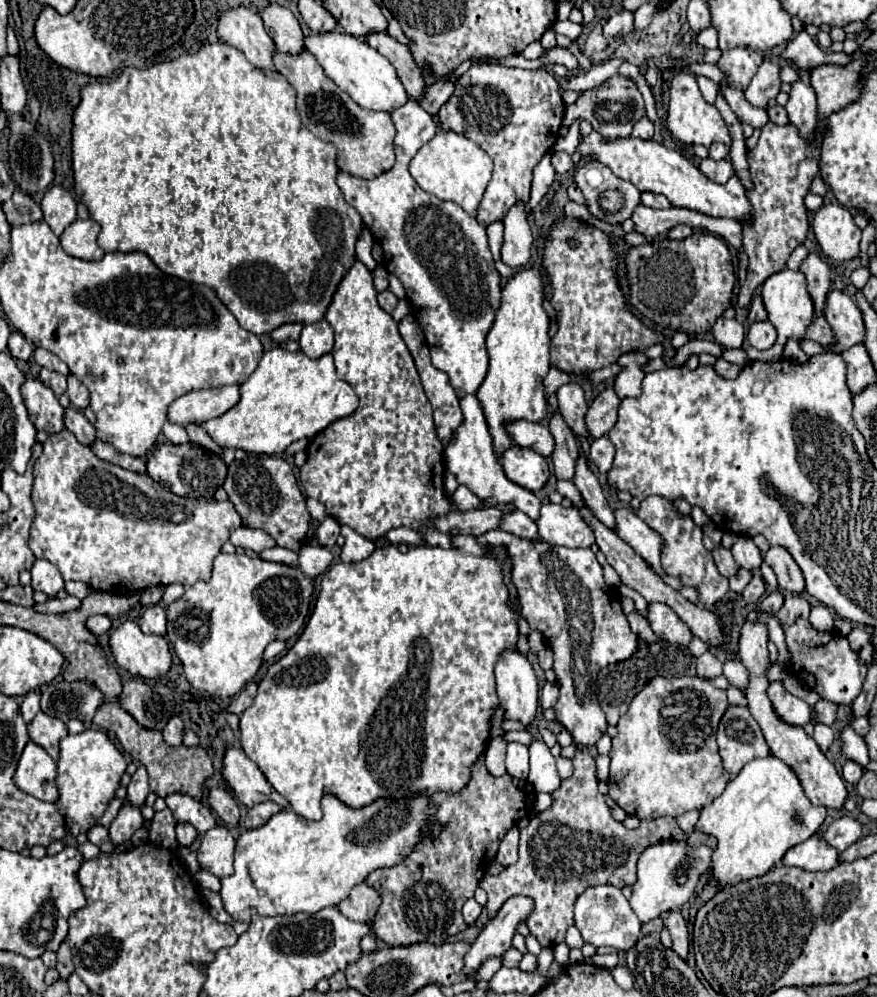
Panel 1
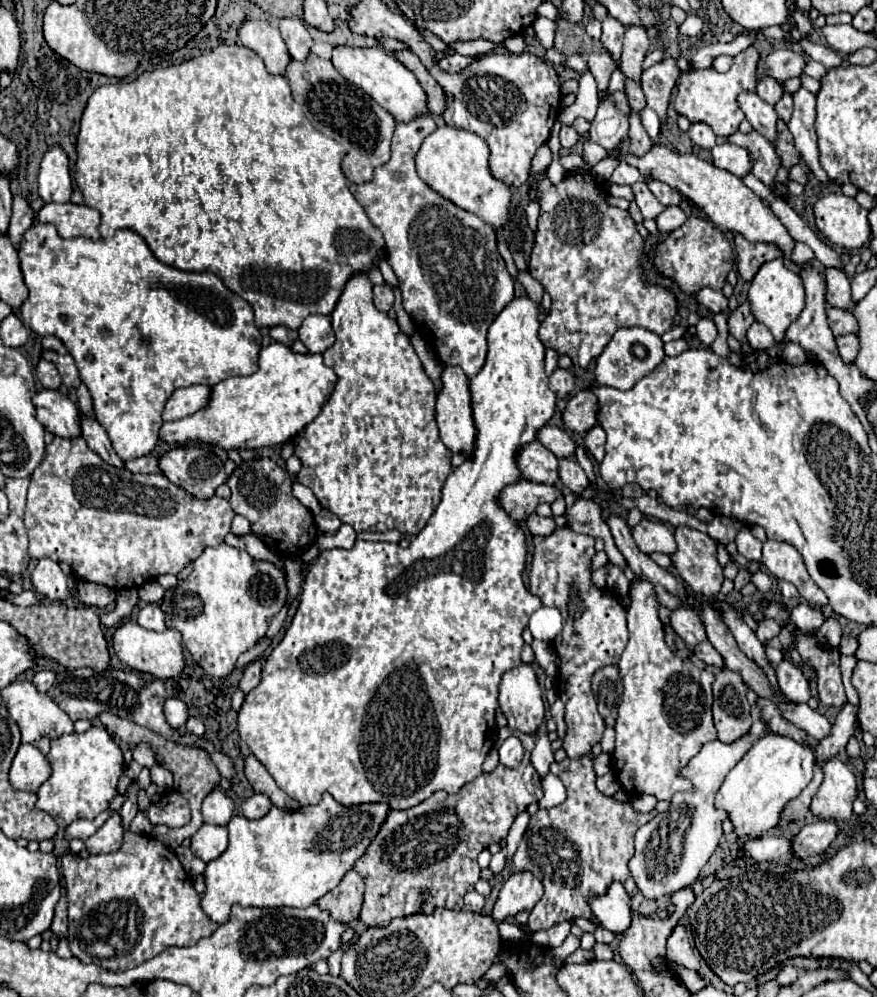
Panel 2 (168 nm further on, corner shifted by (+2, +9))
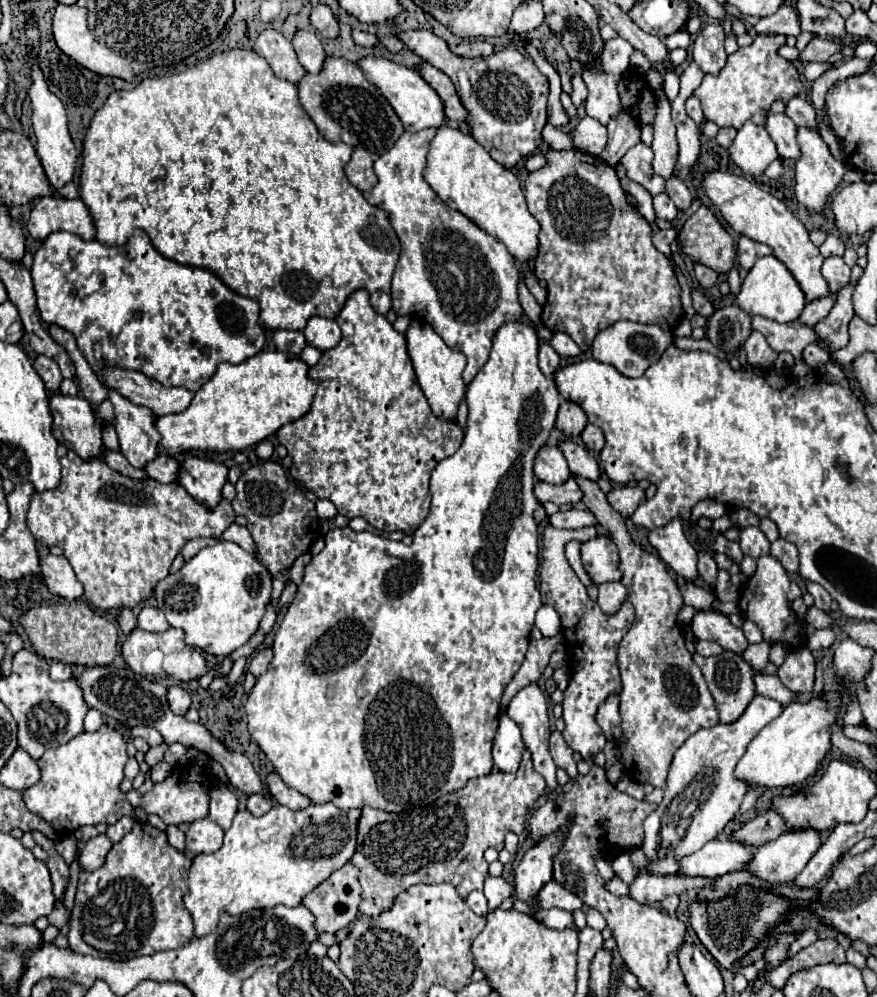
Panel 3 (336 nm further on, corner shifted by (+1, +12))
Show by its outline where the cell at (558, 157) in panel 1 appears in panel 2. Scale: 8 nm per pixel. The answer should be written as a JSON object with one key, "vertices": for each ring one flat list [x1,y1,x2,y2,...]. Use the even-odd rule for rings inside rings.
{"vertices":[[563,125,559,139,561,139,561,147,563,147,563,149,571,149,575,143,579,143,581,137,579,137,579,133,575,131,573,125]]}

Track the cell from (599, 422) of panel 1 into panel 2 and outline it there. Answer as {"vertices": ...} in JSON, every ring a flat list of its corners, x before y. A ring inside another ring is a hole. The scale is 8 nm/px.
{"vertices":[[591,391,575,393,563,411,563,425,571,431,585,433,597,423,597,397]]}

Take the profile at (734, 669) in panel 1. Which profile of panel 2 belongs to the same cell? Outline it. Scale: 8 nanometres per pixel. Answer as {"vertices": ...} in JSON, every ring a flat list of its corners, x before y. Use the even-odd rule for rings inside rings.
{"vertices":[[749,691,747,695,751,695,751,719,753,719,751,729,741,739,737,739,737,743,721,743,719,739,705,743,701,751,693,759,689,759,689,763,681,769,681,777,693,783,693,791,681,791,673,795,669,811,657,813,649,823,639,827,635,835,635,855,629,861,629,871,639,891,647,899,671,895,695,883,701,869,705,867,715,847,719,845,727,811,717,809,713,805,713,799,725,775,739,763,739,759,749,751,749,747,765,731,769,731,769,725,763,721,761,707,757,705,757,695,753,691]]}

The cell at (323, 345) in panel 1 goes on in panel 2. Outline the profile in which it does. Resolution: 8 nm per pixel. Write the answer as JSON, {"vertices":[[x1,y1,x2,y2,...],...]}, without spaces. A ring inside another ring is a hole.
{"vertices":[[309,315,299,327,299,339,309,349,309,353,323,353,335,343,331,319,325,315]]}

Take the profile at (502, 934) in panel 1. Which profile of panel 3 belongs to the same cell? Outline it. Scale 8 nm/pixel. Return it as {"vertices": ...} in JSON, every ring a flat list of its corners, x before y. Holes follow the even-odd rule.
{"vertices":[[564,832,550,834,542,838,534,848,530,848,514,874,514,898,532,902,532,898,542,890,546,882,552,880,552,858,558,852]]}

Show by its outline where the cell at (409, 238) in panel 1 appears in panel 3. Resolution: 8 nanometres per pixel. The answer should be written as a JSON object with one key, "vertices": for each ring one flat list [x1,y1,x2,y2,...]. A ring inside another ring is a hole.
{"vertices":[[424,128,420,132,404,132,398,138,398,142,374,162,378,184,372,190,364,192,364,196,372,206,388,212,388,220,402,248,390,286,392,310,398,316,412,316,414,320,430,324,450,348,464,352,468,358,464,370,464,382,468,384,476,376,476,372,486,364,496,330,504,322,520,320,522,316,522,306,518,302,518,290,516,290,520,274,514,264,514,258,500,240,484,232,462,212,448,208,422,178,428,146,434,134,436,128]]}

